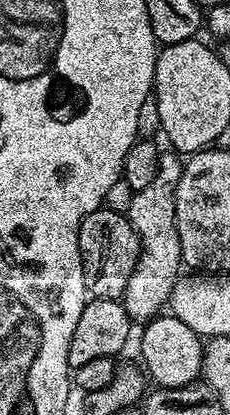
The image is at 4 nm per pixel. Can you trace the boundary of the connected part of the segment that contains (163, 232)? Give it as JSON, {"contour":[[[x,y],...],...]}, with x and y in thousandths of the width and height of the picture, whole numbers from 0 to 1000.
{"contour":[[[709,364],[687,381],[678,429],[570,477],[557,523],[613,578],[613,607],[526,725],[583,776],[665,771],[735,735],[748,689],[800,646],[783,564],[765,554],[765,448],[783,439],[796,388],[770,381],[752,364]]]}

